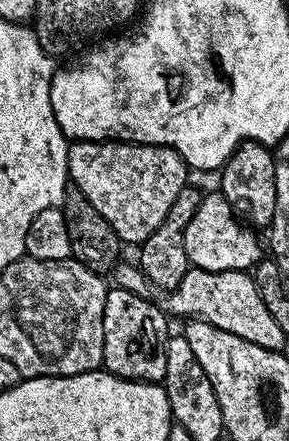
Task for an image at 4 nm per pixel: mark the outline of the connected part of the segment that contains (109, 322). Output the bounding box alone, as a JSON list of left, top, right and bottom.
[103,286,171,383]

